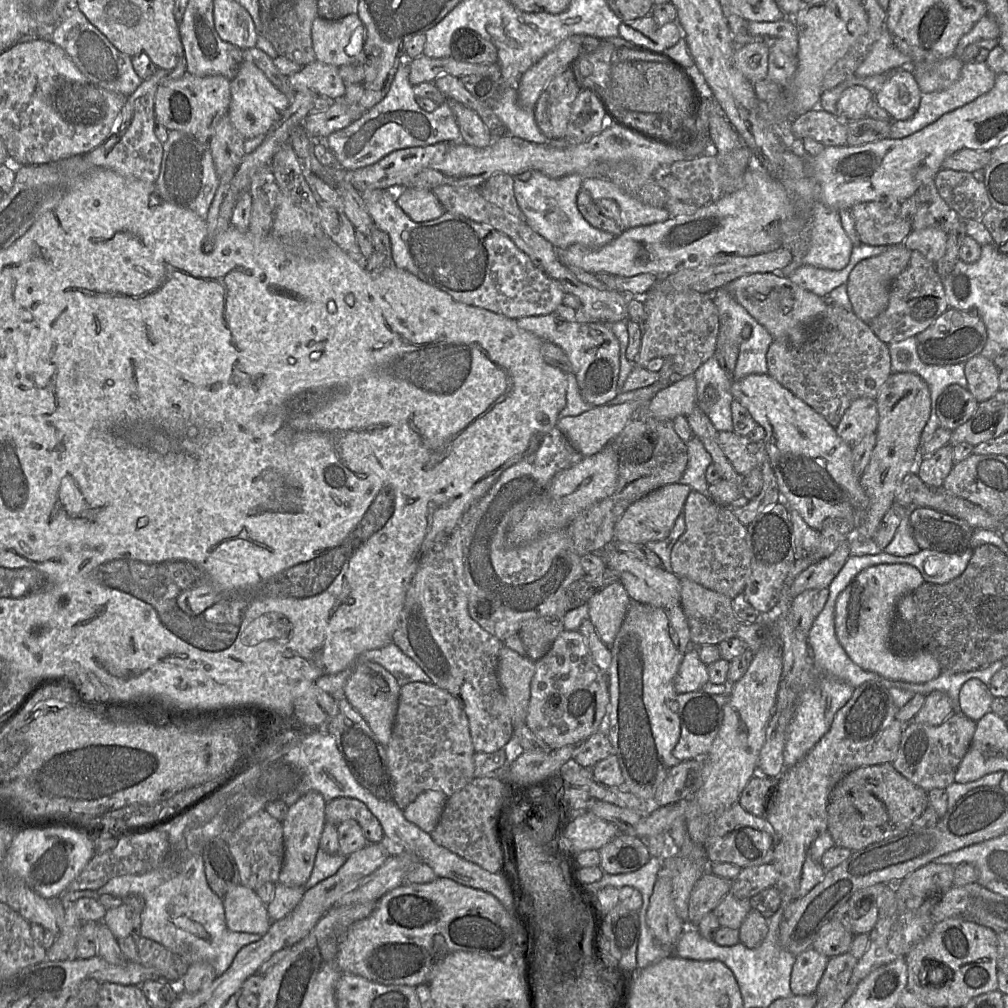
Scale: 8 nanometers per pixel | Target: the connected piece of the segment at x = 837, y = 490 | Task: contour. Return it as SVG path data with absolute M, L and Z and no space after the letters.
M751 374L731 380L730 392L744 406L754 421L765 430L765 446L783 501L790 510L797 511L808 526L820 531L827 518L854 516L861 523L869 499L860 483L860 475L853 467L853 449L837 434L823 416L797 398L768 374Z

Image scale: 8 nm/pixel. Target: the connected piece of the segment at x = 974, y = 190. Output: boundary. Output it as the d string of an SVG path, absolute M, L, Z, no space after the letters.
M942 168L936 174L934 182L940 196L958 213L962 220L980 220L992 207L984 181L977 181L971 172Z

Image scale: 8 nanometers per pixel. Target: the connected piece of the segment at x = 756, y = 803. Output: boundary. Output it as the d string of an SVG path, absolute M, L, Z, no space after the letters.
M760 774L753 776L743 789L738 802L749 813L765 817L766 798L769 801L774 794L778 778L769 778Z

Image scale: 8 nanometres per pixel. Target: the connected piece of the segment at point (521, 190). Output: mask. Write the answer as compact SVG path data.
M538 170L531 171L530 179L525 182L521 181L518 175L514 176L514 195L524 215L525 222L533 231L550 242L555 249L564 249L573 244L581 244L595 249L607 245L615 238L612 234L590 225L578 210L577 195L582 188L583 176L580 173L573 173L558 179L552 179Z

